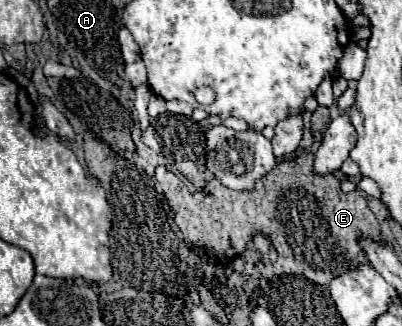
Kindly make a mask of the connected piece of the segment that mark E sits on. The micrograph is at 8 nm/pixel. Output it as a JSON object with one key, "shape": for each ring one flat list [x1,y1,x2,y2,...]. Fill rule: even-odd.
{"shape":[[302,152,296,160,286,160,274,166,264,178,254,184,254,190,232,190,220,180,210,180,210,196,202,192,190,194,188,188,166,168,156,168,156,180,162,184,168,204,176,212,176,224,180,226,184,240,190,246,200,246,218,260,230,260,240,254,242,226,252,234,264,234,272,246,276,242,278,260,274,262,274,274,302,274,316,284,328,284,334,276,348,272,352,266,366,264,368,258,356,244,358,234,366,234,372,240,380,236,380,222,366,204,360,190,344,194,340,182,330,176,314,176,314,156]]}

